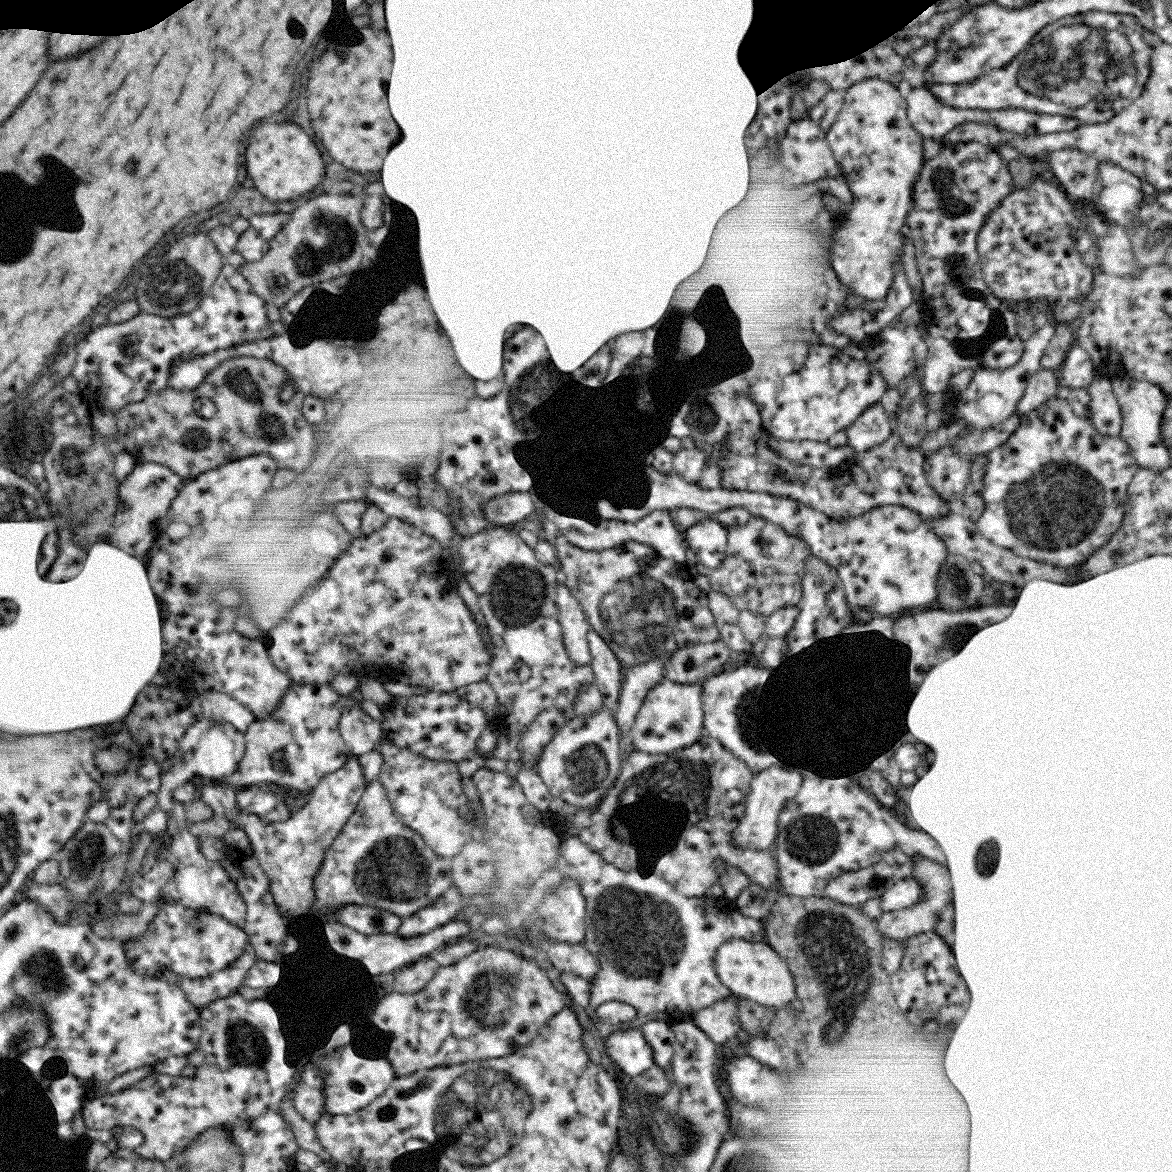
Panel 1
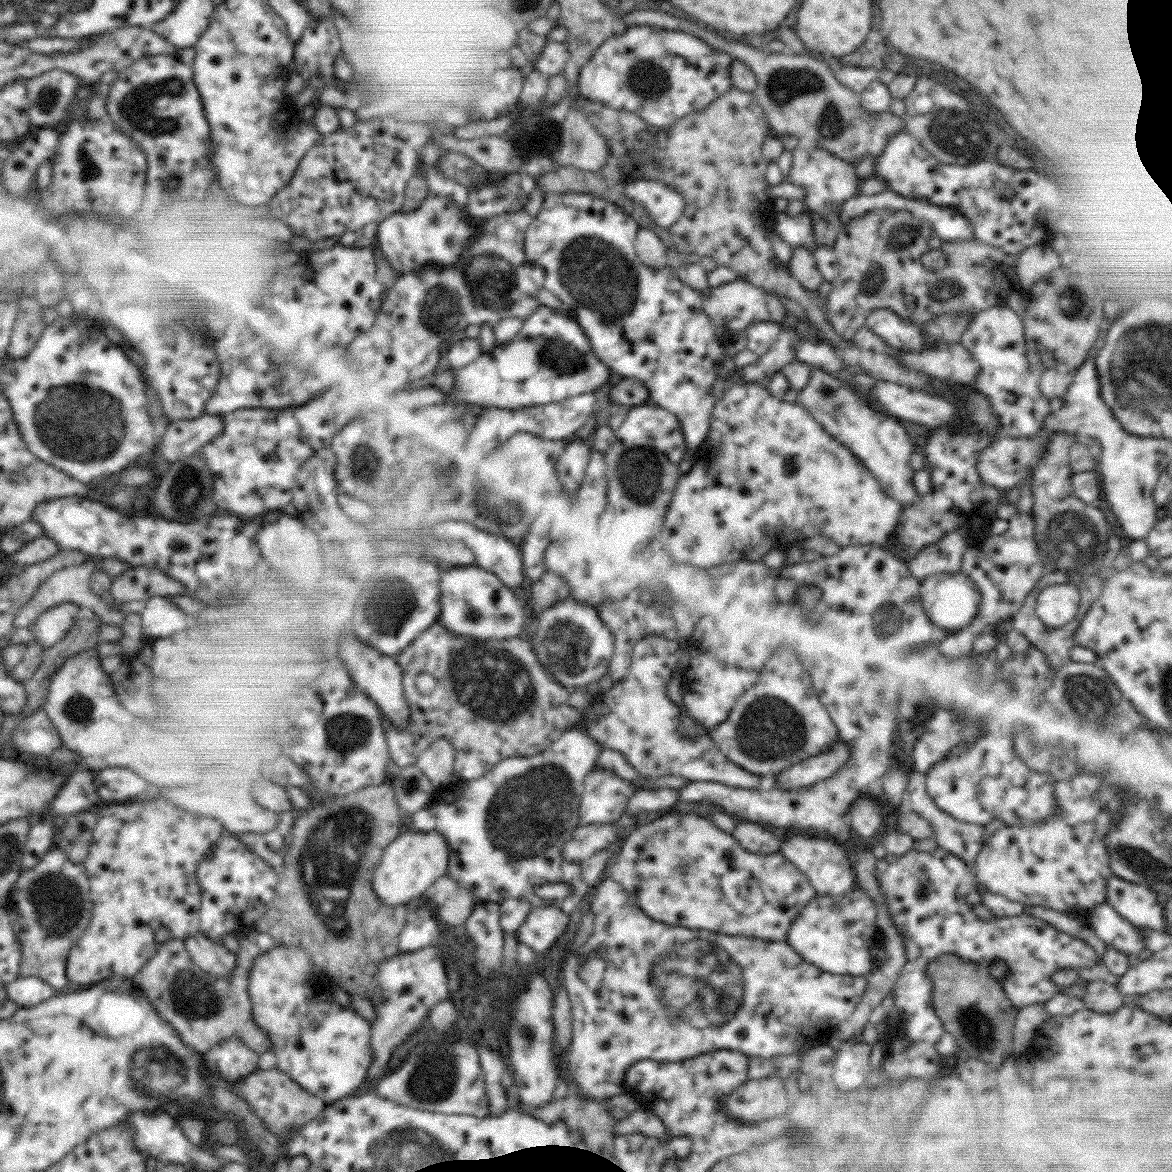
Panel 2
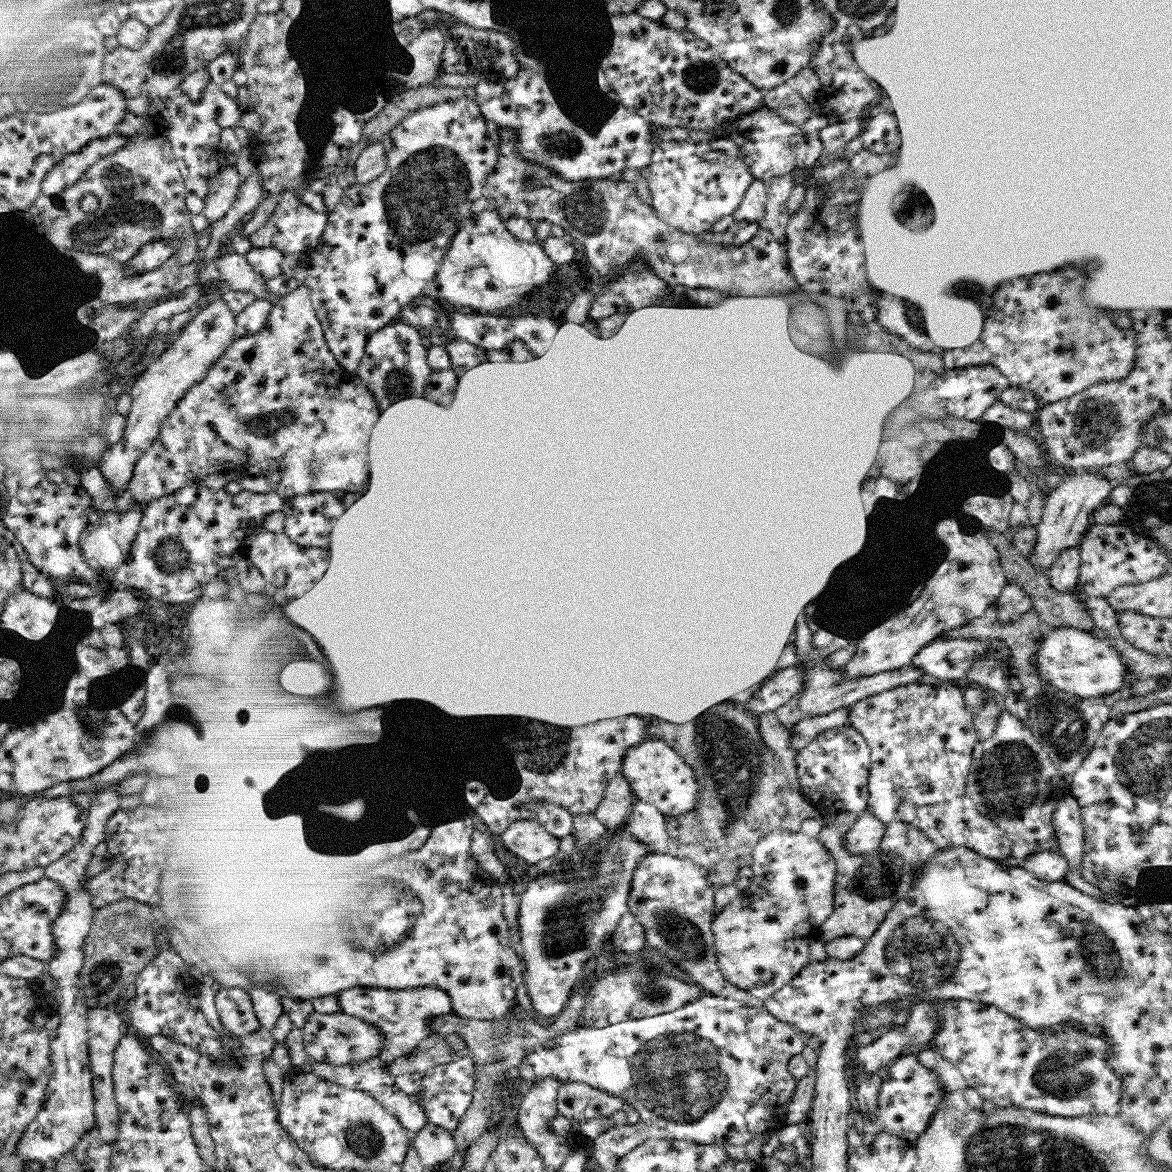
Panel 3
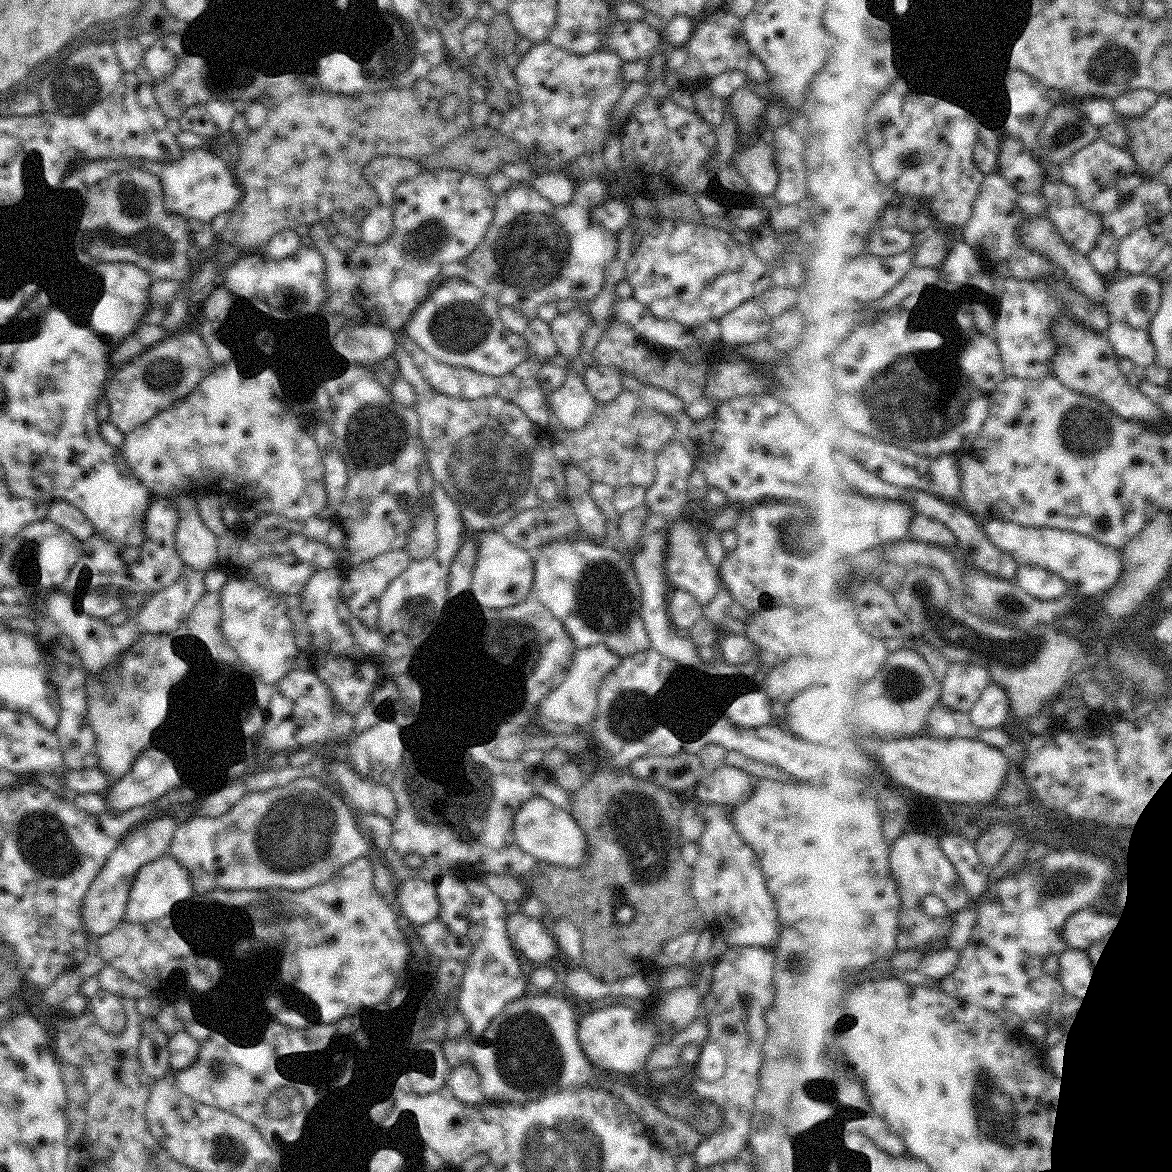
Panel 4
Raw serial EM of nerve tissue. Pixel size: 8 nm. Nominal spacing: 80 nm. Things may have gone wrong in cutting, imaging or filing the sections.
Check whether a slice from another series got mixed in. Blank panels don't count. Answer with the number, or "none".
none

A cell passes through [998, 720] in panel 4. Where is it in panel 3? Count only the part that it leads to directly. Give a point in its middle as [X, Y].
[1064, 572]

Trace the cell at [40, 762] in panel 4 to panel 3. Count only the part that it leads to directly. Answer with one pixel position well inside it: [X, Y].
[78, 730]

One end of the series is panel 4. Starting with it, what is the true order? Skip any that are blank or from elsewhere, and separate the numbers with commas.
4, 1, 2, 3

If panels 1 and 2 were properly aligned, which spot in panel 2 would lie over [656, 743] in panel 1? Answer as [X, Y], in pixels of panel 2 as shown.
[495, 623]

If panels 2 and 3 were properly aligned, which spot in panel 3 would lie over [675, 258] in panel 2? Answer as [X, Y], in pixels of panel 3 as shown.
[349, 179]

